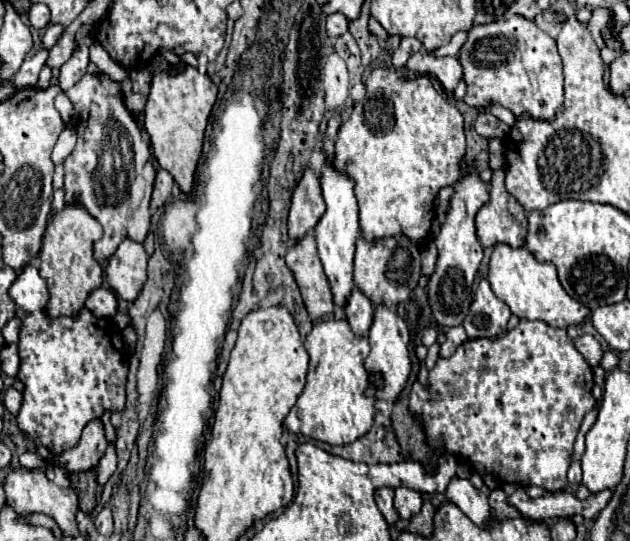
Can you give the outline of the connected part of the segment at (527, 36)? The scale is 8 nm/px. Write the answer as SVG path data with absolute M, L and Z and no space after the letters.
M512 16L506 22L476 24L468 34L458 56L468 86L464 102L470 106L498 102L514 114L552 120L564 102L562 62L554 38L524 16Z

